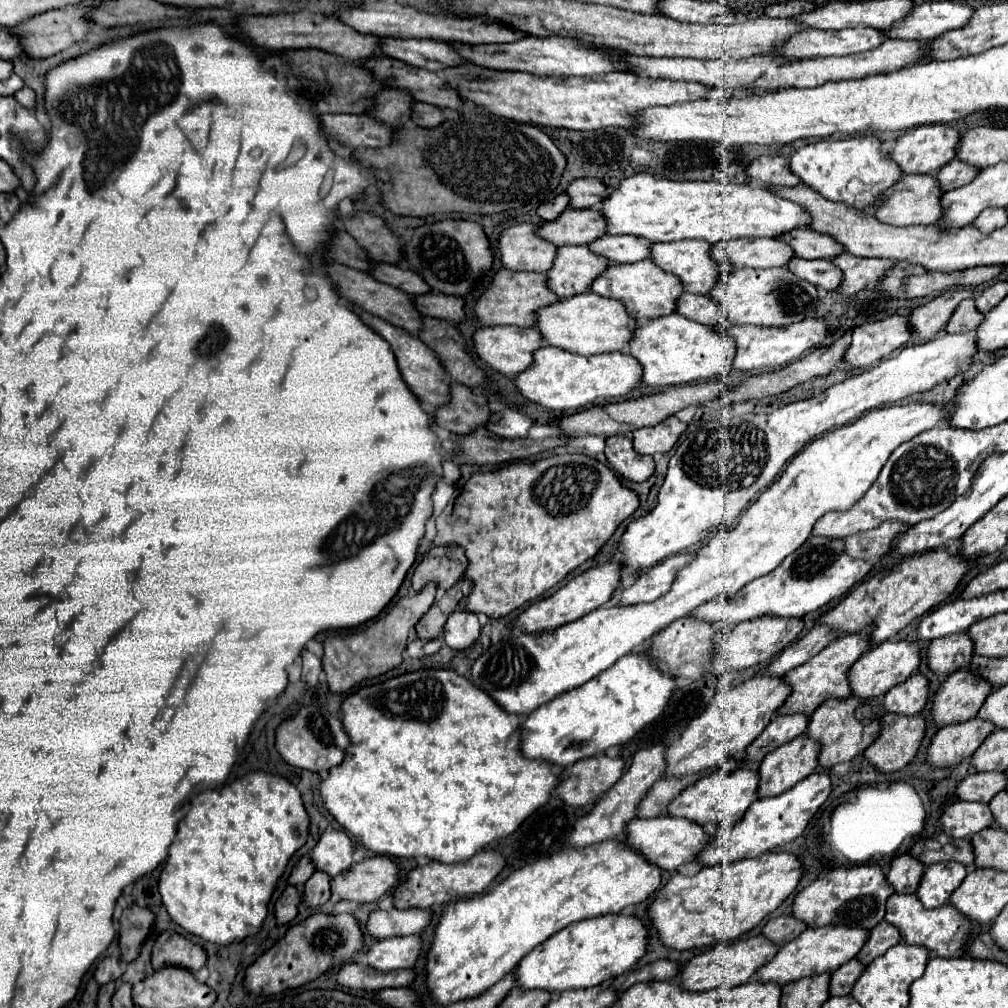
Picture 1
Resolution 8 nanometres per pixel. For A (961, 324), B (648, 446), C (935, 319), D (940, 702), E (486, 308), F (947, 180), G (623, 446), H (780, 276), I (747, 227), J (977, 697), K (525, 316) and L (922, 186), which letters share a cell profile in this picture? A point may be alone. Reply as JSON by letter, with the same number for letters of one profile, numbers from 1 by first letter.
{"A":1,"B":2,"C":3,"D":4,"E":5,"F":6,"G":7,"H":8,"I":9,"J":4,"K":5,"L":10}

